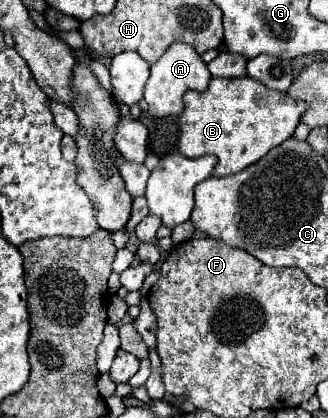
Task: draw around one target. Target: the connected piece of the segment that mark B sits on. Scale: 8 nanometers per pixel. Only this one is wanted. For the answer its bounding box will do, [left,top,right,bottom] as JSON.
[179,79,307,177]

